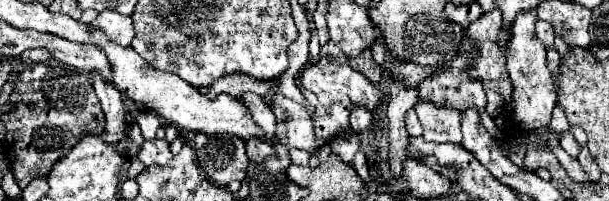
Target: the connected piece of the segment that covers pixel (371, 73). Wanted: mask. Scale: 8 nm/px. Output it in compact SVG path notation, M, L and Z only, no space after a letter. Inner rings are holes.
M363 51L361 55L357 55L357 59L349 59L349 65L351 65L355 71L363 73L369 81L379 83L379 79L381 79L381 67L373 61L371 51Z

